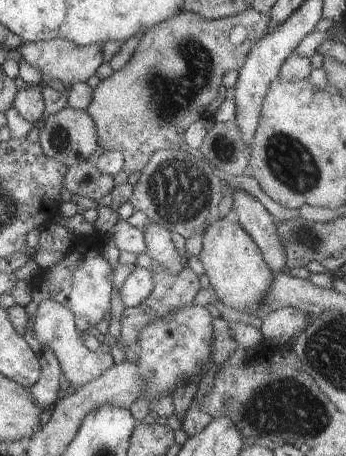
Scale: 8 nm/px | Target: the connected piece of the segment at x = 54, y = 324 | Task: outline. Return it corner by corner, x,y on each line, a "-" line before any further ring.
42,301
36,310
36,319
32,324
32,332
36,338
47,348
52,350
60,363
62,374
72,386
78,387
88,384
95,378
101,377
113,364
111,354
102,354
88,350
82,339
80,331
76,330
75,318
67,304
54,301

